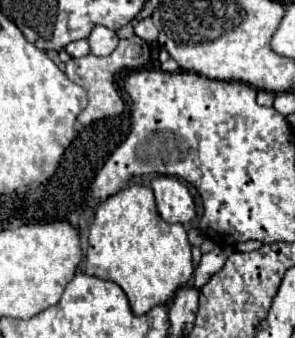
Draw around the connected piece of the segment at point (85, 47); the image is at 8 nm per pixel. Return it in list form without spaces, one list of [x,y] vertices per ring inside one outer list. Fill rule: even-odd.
[[[75,40],[75,42],[71,42],[65,50],[67,50],[67,54],[73,56],[73,58],[77,58],[77,56],[87,56],[87,54],[89,54],[89,42],[87,42],[87,40]]]

